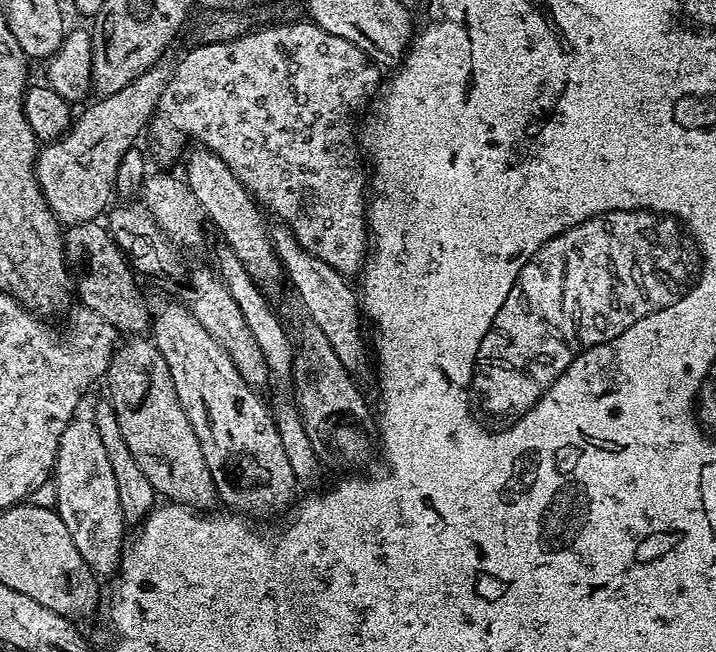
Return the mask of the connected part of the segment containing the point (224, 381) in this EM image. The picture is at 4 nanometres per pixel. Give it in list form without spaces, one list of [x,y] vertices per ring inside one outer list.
[[[175,303],[164,304],[157,316],[155,313],[150,336],[166,358],[166,366],[170,366],[178,402],[182,402],[194,434],[198,434],[202,458],[210,466],[217,497],[223,503],[225,500],[229,509],[252,518],[287,513],[298,485],[265,397],[238,374],[238,366],[230,362],[230,354],[206,332],[190,309],[183,303]]]

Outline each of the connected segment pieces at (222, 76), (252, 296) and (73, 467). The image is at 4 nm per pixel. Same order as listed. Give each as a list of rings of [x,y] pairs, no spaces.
[[[276,22],[271,26],[264,26],[268,28],[257,27],[245,36],[239,36],[233,40],[217,44],[200,42],[197,43],[197,48],[190,49],[185,54],[184,61],[169,75],[166,90],[162,90],[162,98],[158,102],[156,112],[152,115],[150,121],[152,152],[160,160],[172,160],[180,151],[183,153],[189,147],[188,140],[196,140],[192,142],[218,154],[218,158],[222,158],[222,162],[226,162],[226,166],[230,166],[230,170],[234,170],[234,178],[238,178],[238,182],[242,182],[242,186],[247,192],[252,193],[261,209],[267,210],[269,213],[272,211],[280,219],[277,221],[281,225],[291,228],[294,238],[298,238],[298,242],[303,248],[310,250],[310,254],[314,254],[314,258],[322,258],[322,262],[326,262],[326,266],[334,266],[334,270],[339,272],[359,273],[370,252],[370,233],[366,215],[366,189],[369,187],[370,180],[366,175],[365,161],[364,164],[360,161],[361,153],[358,151],[357,141],[356,144],[352,141],[352,124],[348,119],[351,118],[352,112],[358,111],[368,99],[371,101],[377,95],[382,84],[381,69],[369,60],[366,53],[358,50],[358,46],[354,46],[354,42],[346,42],[346,38],[338,38],[338,34],[326,34],[326,30],[322,30],[317,24],[300,23]]]
[[[217,243],[216,261],[214,267],[220,277],[221,282],[230,290],[230,295],[234,297],[234,302],[238,310],[242,310],[242,318],[246,318],[246,326],[250,326],[250,334],[254,334],[254,342],[258,342],[258,350],[262,350],[262,358],[266,360],[269,375],[276,375],[276,380],[280,384],[292,383],[292,358],[294,355],[294,340],[284,329],[276,312],[272,309],[270,301],[264,297],[261,285],[246,270],[246,266],[238,259],[238,254],[226,243]]]
[[[78,416],[67,424],[66,430],[62,432],[58,442],[58,454],[55,458],[52,475],[53,482],[56,494],[54,508],[64,521],[80,556],[84,558],[84,562],[95,575],[102,578],[110,573],[113,575],[119,569],[120,557],[123,555],[126,542],[126,539],[124,540],[126,521],[122,514],[121,502],[118,499],[118,482],[115,481],[114,470],[111,469],[106,446],[103,445],[102,438],[98,435],[93,419]]]

